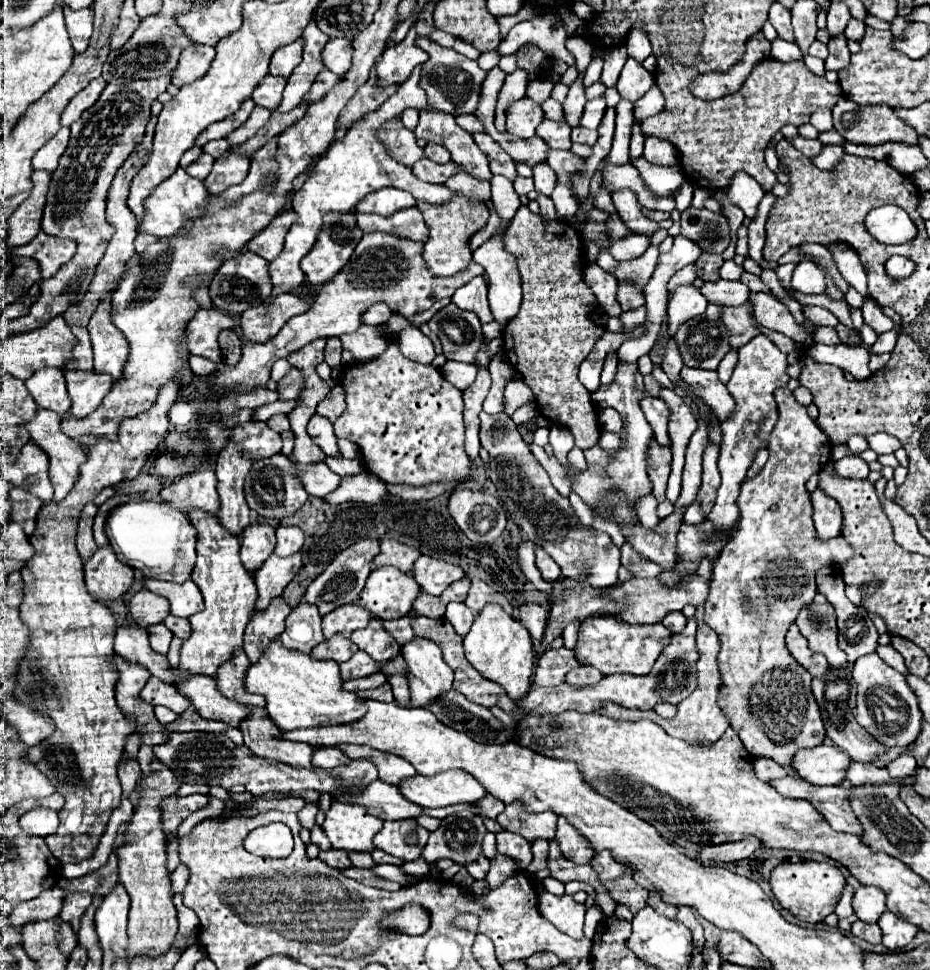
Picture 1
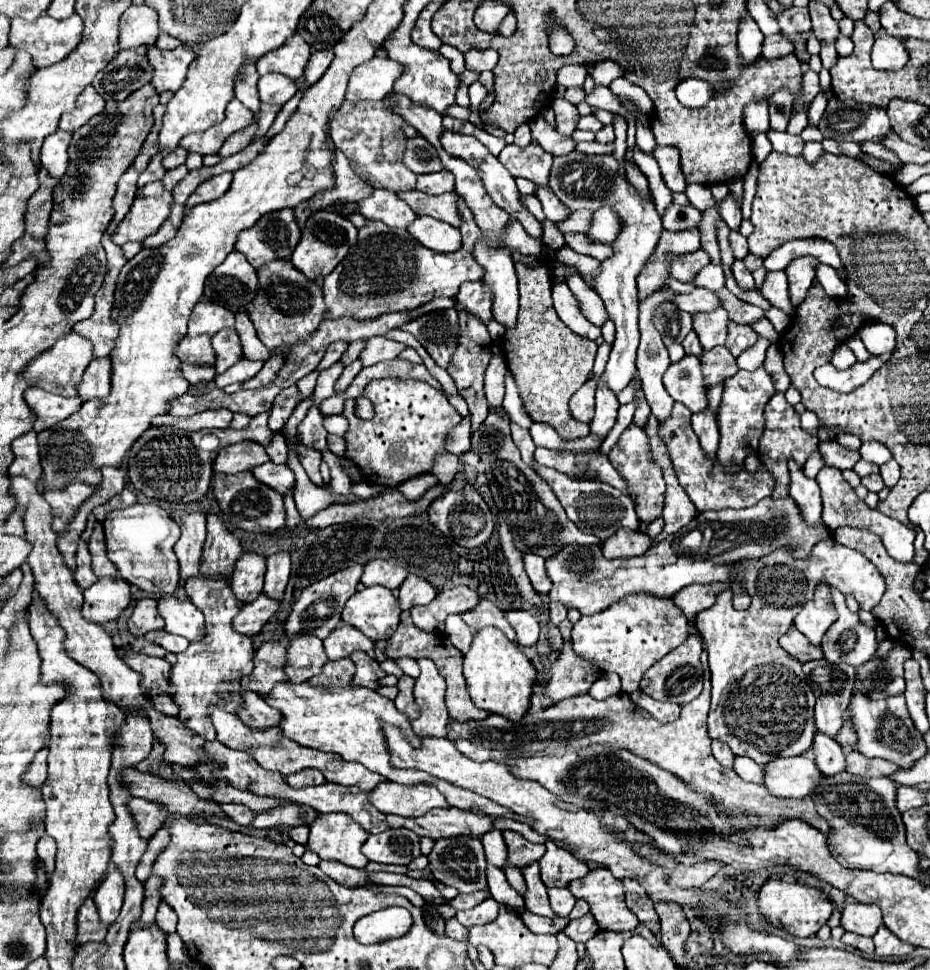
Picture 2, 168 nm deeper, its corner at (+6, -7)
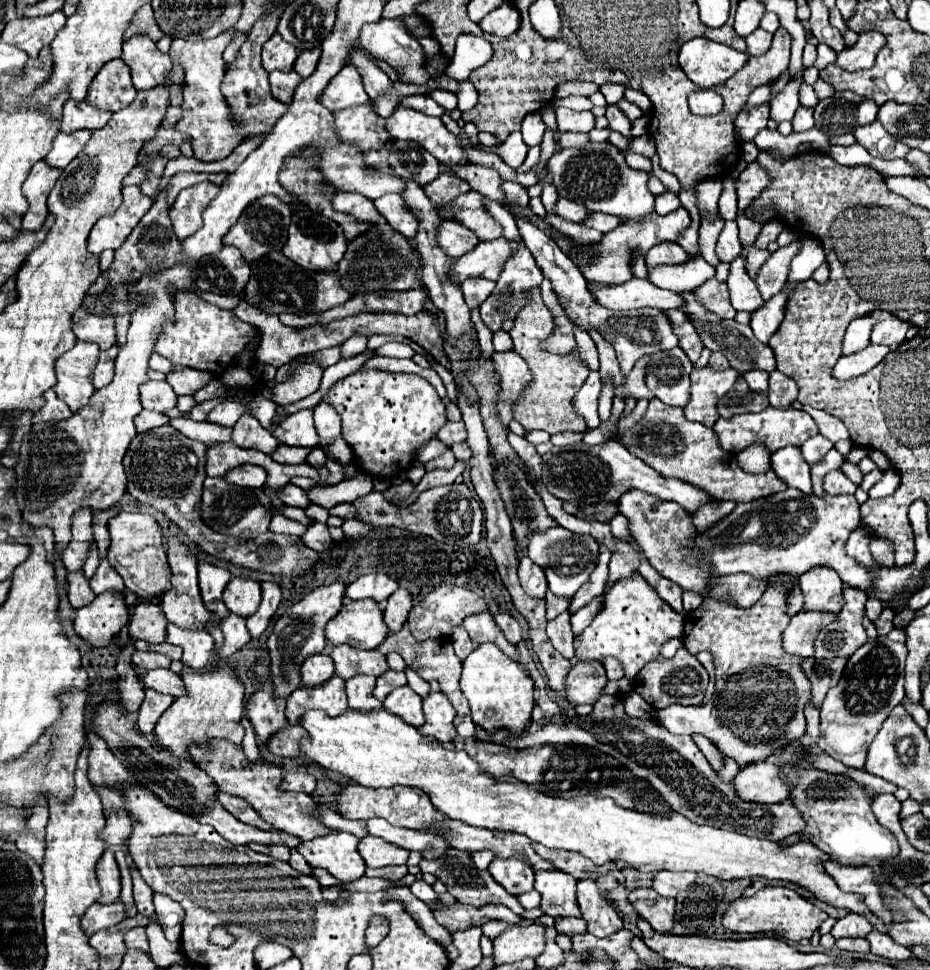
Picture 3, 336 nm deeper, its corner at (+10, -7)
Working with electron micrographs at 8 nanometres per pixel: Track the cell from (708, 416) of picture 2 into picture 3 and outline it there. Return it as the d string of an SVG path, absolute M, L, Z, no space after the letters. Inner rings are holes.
M711 367L693 369L691 371L691 397L689 403L683 407L685 417L689 421L699 421L705 427L713 427L719 419L717 415L717 401L733 387L737 379L735 369L713 371Z

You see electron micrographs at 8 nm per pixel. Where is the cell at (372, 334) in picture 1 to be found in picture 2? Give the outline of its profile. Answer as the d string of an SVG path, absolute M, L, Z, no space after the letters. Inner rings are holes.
M371 337L365 341L365 347L359 355L359 361L369 367L369 365L375 365L375 363L381 363L381 361L389 361L389 359L395 359L401 351L405 349L403 343L397 343L393 339L387 339L387 337Z

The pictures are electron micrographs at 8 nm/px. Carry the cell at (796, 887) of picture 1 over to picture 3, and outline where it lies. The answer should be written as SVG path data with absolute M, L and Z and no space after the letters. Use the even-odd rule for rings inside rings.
M763 887L757 895L749 899L735 899L723 913L723 925L729 931L735 931L735 933L773 931L783 939L791 939L791 941L811 939L811 935L819 929L819 925L825 919L827 919L827 913L823 913L809 899L799 897L793 889L787 889L787 887Z

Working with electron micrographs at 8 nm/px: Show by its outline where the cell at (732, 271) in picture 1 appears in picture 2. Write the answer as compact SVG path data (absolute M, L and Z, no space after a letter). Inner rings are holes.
M707 265L697 273L697 279L693 279L693 285L697 287L705 287L711 291L719 291L725 287L725 277L723 277L723 269L719 265Z

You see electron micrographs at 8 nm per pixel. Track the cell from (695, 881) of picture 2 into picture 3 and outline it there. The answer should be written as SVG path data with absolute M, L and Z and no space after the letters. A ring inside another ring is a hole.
M659 871L653 877L653 889L663 897L677 897L677 893L685 891L685 887L695 883L697 873L671 873L671 871Z

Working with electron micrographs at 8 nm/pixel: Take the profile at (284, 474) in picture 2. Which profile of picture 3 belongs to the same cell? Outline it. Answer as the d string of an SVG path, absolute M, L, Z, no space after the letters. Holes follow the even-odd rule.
M245 463L245 467L235 467L233 471L229 471L229 475L225 475L225 479L227 479L227 483L233 483L237 487L259 489L259 487L263 487L263 483L267 479L267 471L263 467Z

